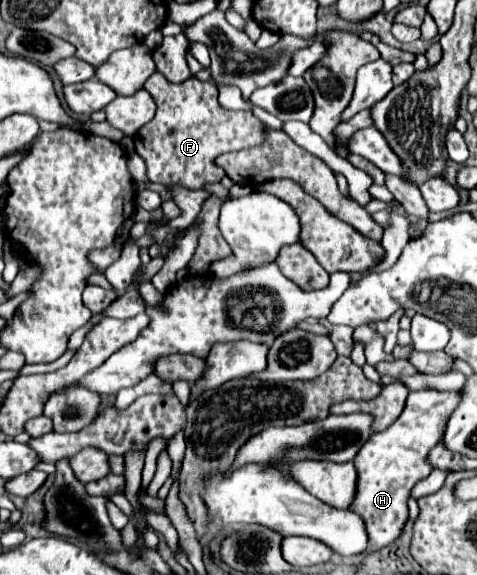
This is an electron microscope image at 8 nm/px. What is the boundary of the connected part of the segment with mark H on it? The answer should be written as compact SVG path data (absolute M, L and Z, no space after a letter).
M423 389L409 393L407 405L399 419L385 431L373 433L355 457L353 463L357 469L357 493L349 509L361 515L361 519L365 519L371 549L385 547L401 535L403 525L409 517L409 493L415 483L419 483L433 471L431 463L427 463L427 455L431 453L431 447L435 447L441 439L443 427L447 425L447 419L457 407L457 403L459 391L447 393L437 389Z

